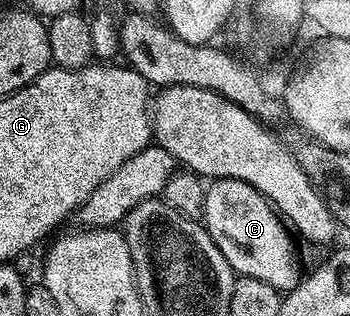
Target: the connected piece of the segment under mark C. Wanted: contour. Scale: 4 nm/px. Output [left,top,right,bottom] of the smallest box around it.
[202,177,302,291]

